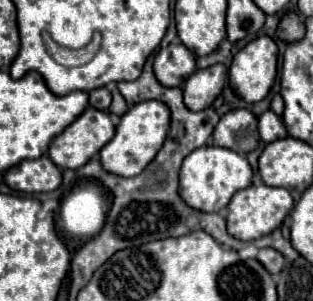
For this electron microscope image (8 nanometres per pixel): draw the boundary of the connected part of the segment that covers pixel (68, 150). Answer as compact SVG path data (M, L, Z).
M88 107L50 143L48 155L60 169L78 169L86 165L112 137L114 125L108 113Z

